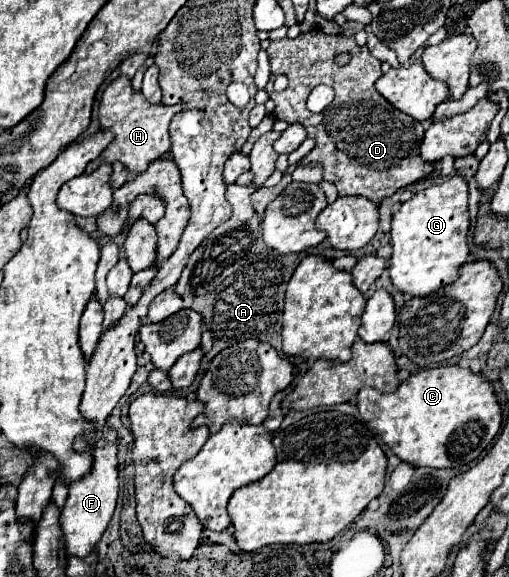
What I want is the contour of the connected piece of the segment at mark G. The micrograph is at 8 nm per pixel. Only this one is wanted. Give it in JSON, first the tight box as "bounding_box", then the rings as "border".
{"bounding_box":[388,175,468,297],"border":[[[458,175],[450,177],[446,183],[432,185],[402,203],[392,217],[390,231],[392,257],[388,259],[388,271],[392,285],[402,291],[404,297],[426,297],[452,283],[458,275],[458,267],[468,259],[468,225],[468,187]]]}

